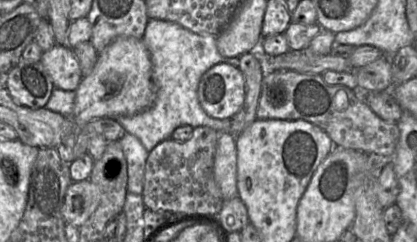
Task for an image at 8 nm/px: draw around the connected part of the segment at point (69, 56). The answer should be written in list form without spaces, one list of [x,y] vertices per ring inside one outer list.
[[[55,44],[43,53],[40,62],[56,88],[76,91],[83,76],[79,60],[67,44]]]

